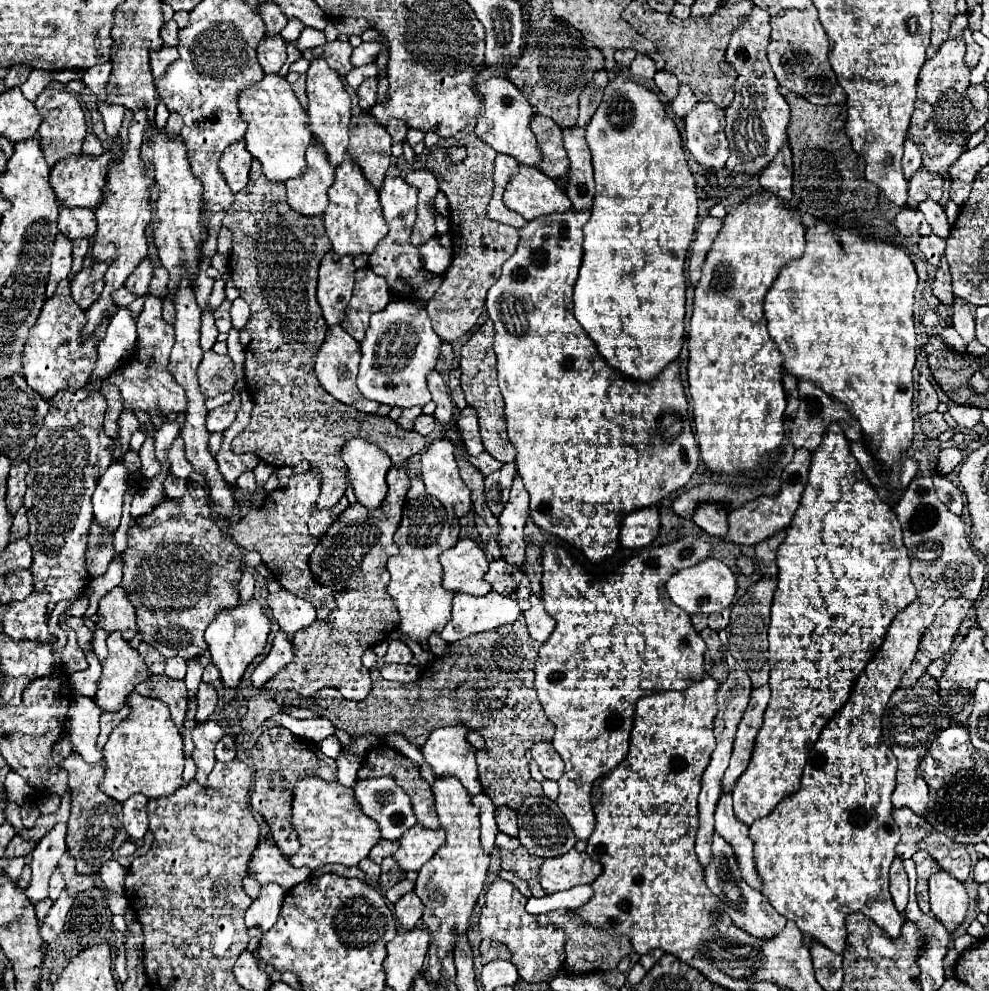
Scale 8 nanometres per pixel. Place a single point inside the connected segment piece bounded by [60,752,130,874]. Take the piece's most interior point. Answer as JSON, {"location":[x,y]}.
{"location":[95,831]}

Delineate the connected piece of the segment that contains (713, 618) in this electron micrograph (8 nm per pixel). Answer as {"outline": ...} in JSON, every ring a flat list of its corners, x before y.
{"outline":[[730,608,720,610,718,614,710,614,708,616,708,626,712,630,724,630,728,626,728,616,730,616]]}

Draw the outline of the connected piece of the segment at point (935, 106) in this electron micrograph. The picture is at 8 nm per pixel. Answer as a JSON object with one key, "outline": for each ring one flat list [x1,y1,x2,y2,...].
{"outline":[[958,14,952,22,948,40,940,46,940,50,924,62,918,78,918,98,912,114,912,122,908,128,908,136,916,142,918,150,922,150,922,166,938,174,946,186,954,180,950,178,950,166,958,162,968,144,968,114,970,114,970,98,966,98,966,88,970,86,970,70,964,62,966,44,962,38,962,30,968,24,966,14]]}

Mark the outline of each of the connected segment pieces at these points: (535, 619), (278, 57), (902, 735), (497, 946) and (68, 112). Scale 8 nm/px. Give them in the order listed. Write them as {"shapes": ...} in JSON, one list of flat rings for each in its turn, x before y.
{"shapes":[[[532,594,532,596,530,596,530,602,532,602,532,606,524,612,524,618,526,618,526,624,528,624,528,632,530,632,530,636,532,636,534,640,544,642,544,640,552,634,556,622,554,622,554,618,544,610,542,598,538,598,538,596]],[[276,36,272,40,262,38,262,42,258,46,258,62,260,62,264,74,278,74,284,60,286,60,284,40,280,36]],[[922,674,910,688,898,688,882,716,882,738,892,748,898,760,898,784,892,794,894,808,910,808,924,816,928,806,928,786,920,772,920,762,934,738,938,738,938,724,942,722,942,704,938,696,938,682,930,674]],[[488,938,482,940,480,954,482,954,482,964,488,964,490,960,496,960,496,958,502,958,502,960,510,960,512,958,512,954,506,948,506,944,496,942,496,940,488,940]],[[46,88,42,94,36,98,36,108,42,114,42,124,38,130,38,140,42,154,50,166,54,166,58,160,70,156,70,154,80,154,84,136,86,136,86,120,84,112,78,104,78,100,68,94,64,88]]]}

